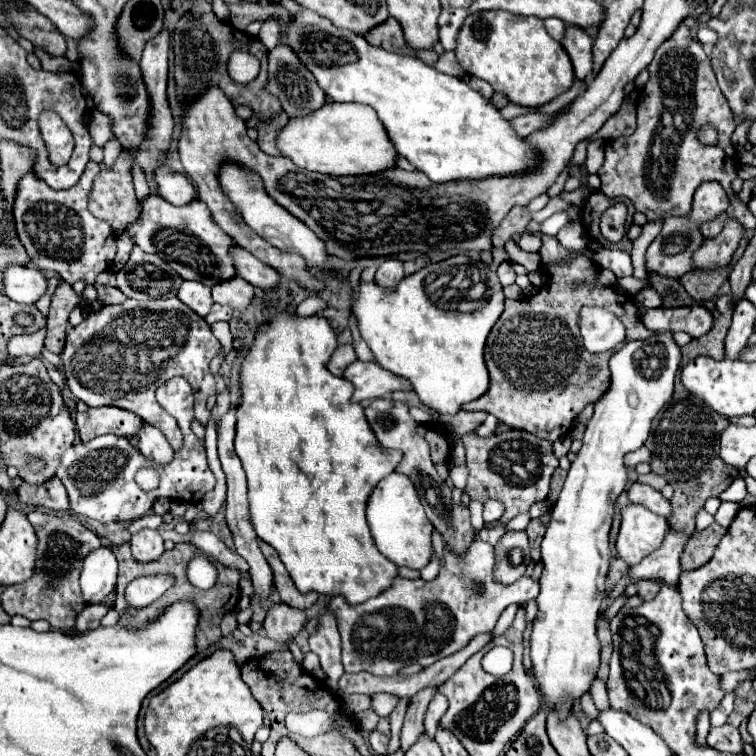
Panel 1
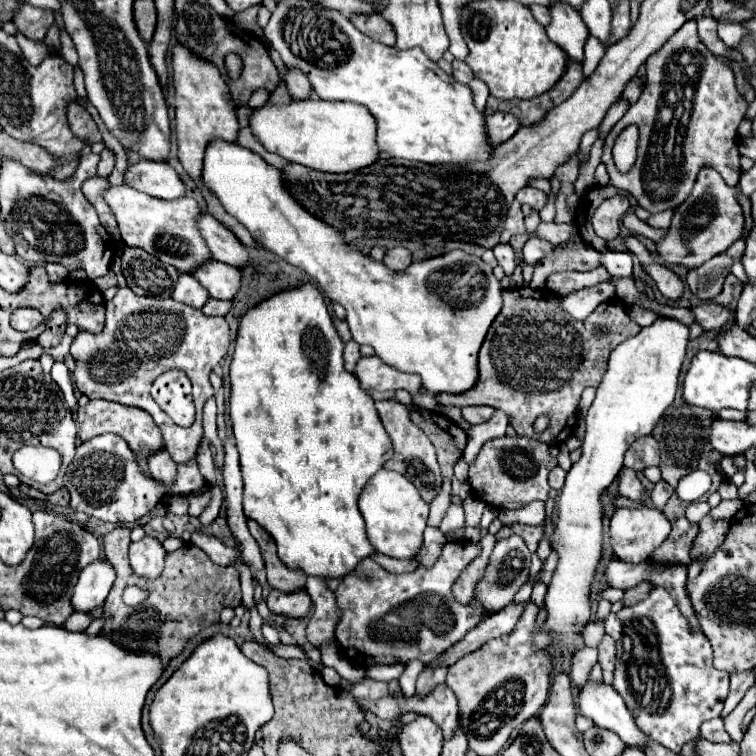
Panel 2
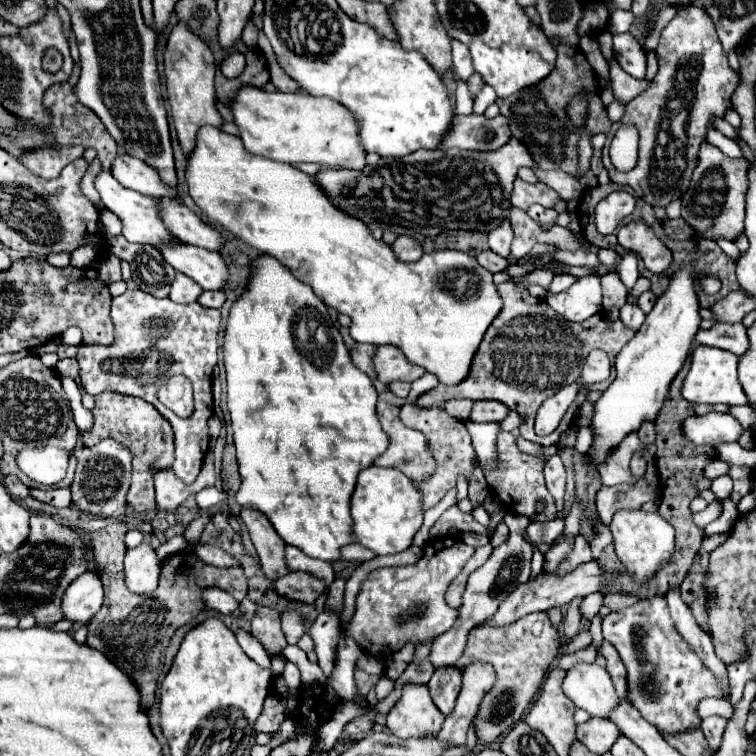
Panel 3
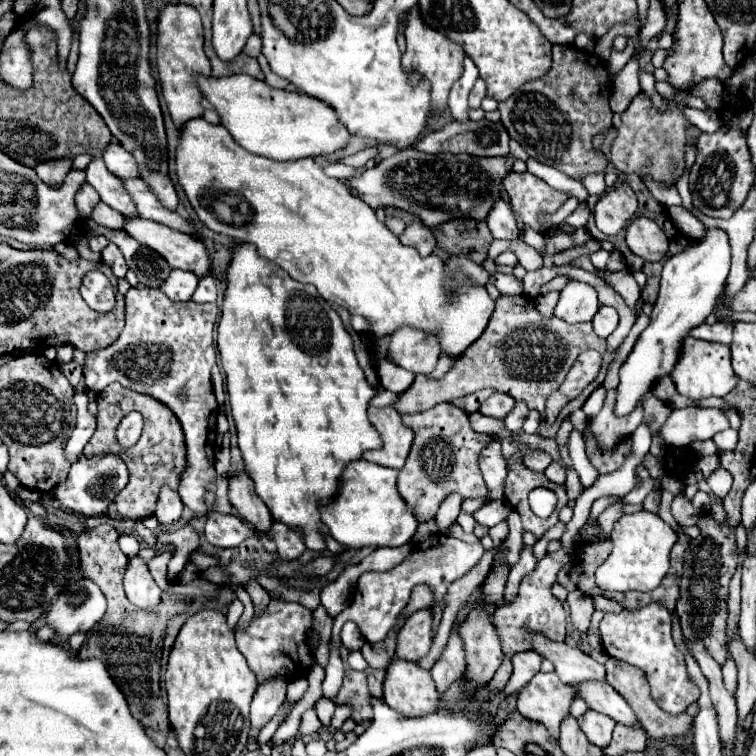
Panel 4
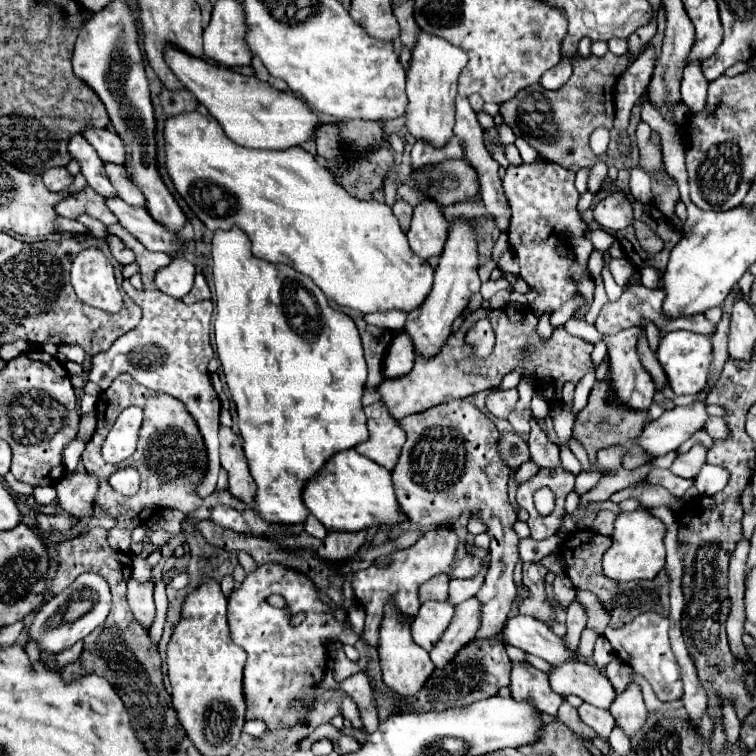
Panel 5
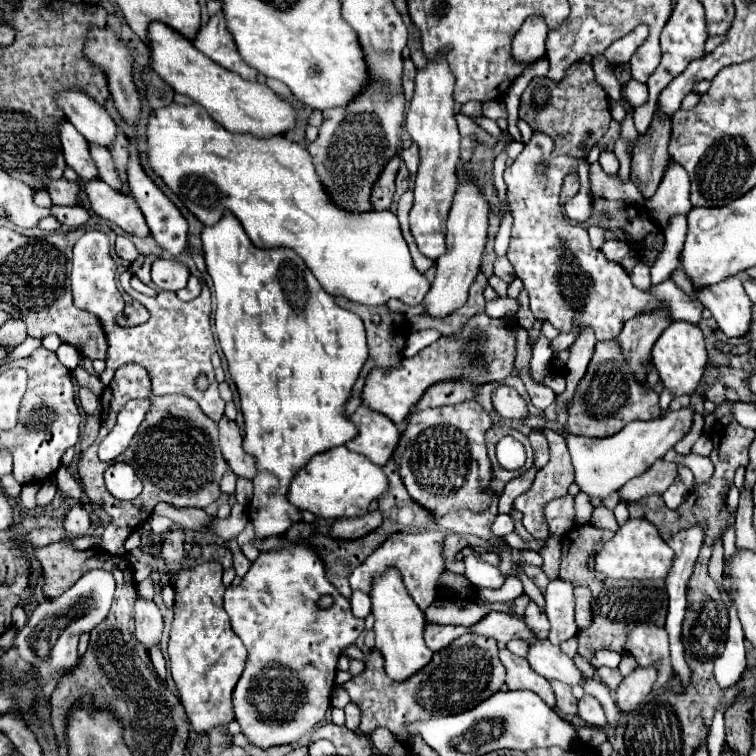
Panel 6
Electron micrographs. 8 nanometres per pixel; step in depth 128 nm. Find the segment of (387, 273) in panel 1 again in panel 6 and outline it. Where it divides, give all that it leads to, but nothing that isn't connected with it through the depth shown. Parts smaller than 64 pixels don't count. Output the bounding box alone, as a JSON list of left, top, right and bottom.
[406,54,460,260]

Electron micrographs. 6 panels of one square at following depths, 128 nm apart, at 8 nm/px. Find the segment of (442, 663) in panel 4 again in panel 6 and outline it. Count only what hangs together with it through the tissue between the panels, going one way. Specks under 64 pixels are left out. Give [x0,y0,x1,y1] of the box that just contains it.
[424,576,522,652]

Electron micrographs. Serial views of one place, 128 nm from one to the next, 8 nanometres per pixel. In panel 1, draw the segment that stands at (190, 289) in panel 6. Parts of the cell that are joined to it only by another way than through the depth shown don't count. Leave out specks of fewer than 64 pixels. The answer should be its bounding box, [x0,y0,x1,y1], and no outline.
[206,304,232,324]

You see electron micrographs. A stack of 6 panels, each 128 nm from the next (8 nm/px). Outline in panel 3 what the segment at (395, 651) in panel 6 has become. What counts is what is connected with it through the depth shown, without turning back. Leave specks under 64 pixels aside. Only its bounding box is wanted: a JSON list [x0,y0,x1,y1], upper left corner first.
[388,684,444,740]

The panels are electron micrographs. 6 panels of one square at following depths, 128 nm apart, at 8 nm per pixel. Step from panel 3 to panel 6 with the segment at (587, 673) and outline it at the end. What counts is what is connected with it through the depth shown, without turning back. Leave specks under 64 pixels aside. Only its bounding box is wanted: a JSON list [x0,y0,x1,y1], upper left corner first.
[472,612,538,644]

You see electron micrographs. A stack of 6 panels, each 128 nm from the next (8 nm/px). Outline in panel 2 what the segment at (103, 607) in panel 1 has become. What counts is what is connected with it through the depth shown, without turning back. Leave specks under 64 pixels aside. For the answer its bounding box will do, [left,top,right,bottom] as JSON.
[64,612,94,632]

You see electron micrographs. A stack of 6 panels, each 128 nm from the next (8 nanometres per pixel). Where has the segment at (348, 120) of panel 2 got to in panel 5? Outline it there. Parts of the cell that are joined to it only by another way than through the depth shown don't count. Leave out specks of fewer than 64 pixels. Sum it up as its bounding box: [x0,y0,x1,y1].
[166,48,320,150]

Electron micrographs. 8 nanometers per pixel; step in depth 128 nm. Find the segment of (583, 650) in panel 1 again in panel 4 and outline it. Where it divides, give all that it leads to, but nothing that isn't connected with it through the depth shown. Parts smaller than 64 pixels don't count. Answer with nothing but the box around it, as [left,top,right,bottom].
[614,230,730,416]

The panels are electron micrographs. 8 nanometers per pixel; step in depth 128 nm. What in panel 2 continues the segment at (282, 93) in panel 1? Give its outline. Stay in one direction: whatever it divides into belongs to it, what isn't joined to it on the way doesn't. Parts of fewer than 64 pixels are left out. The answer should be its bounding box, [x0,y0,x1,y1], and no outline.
[286,68,312,100]

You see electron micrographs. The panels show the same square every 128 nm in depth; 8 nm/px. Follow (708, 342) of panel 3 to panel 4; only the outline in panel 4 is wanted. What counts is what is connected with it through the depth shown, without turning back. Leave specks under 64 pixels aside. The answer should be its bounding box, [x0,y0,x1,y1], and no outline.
[690,322,734,344]

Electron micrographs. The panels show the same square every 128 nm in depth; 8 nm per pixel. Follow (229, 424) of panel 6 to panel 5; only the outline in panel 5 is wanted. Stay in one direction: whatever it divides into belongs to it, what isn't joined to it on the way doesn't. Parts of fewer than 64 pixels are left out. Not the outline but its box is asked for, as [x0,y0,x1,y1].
[220,426,256,510]

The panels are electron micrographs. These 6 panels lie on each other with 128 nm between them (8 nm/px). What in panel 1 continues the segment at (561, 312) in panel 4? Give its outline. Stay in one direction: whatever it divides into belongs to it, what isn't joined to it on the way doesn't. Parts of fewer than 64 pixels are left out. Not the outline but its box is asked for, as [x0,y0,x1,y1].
[616,276,648,296]

